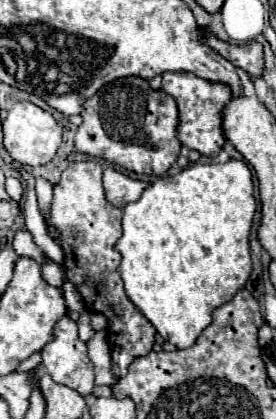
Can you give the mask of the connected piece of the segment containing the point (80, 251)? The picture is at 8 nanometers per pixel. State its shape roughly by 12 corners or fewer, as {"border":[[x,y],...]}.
{"border":[[70,164],[46,226],[88,312],[108,320],[112,374],[154,346],[156,328],[130,302],[118,266],[122,210],[104,198],[102,166]]}

